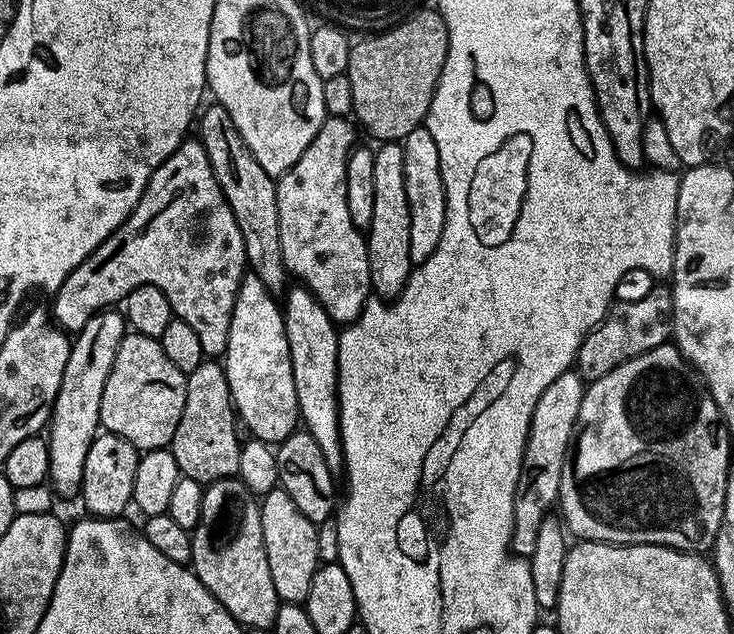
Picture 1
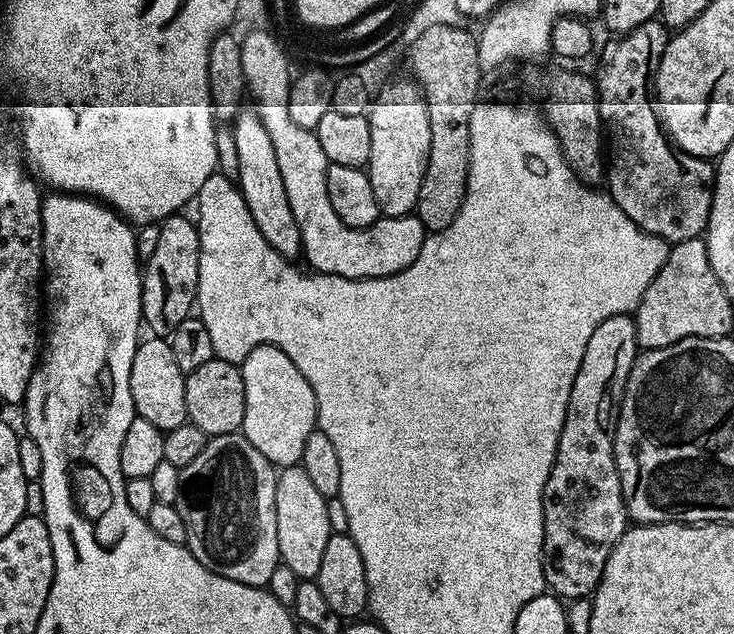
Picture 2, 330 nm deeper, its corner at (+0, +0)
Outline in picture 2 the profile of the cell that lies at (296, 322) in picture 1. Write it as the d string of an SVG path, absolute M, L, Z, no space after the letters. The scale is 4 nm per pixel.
M241 107L231 129L238 148L238 158L234 162L234 179L250 210L250 218L254 218L258 230L262 230L262 236L280 254L289 258L299 257L302 252L302 234L298 230L298 222L294 222L294 213L286 198L286 186L282 183L282 174L278 170L274 142L270 142L270 134L266 131L266 126L262 126L262 118L256 113L255 107Z

